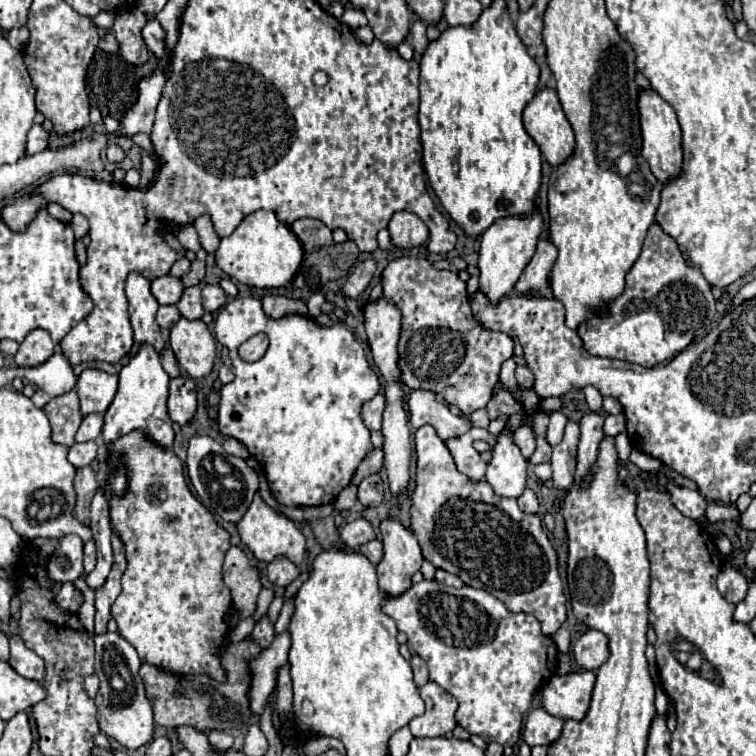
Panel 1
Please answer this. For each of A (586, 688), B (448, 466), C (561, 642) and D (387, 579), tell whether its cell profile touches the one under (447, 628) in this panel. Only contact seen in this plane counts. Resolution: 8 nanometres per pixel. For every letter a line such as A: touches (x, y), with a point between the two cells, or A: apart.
A: touches (547, 681)
B: touches (507, 608)
C: touches (554, 643)
D: touches (399, 593)

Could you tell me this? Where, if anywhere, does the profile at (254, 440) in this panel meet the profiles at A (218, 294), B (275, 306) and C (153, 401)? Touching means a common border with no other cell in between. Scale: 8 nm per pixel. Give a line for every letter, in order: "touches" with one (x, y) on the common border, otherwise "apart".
A: touches (221, 307)
B: touches (277, 318)
C: apart

